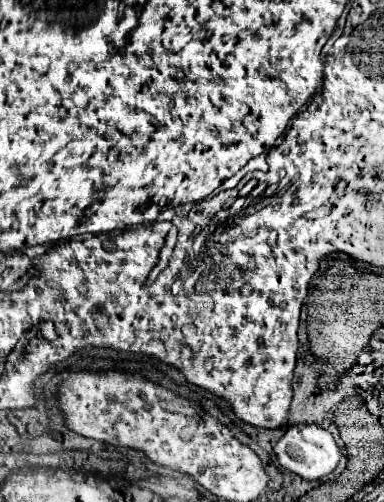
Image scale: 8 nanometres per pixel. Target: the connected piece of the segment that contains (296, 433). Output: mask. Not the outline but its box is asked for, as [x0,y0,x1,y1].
[273,425,343,481]

